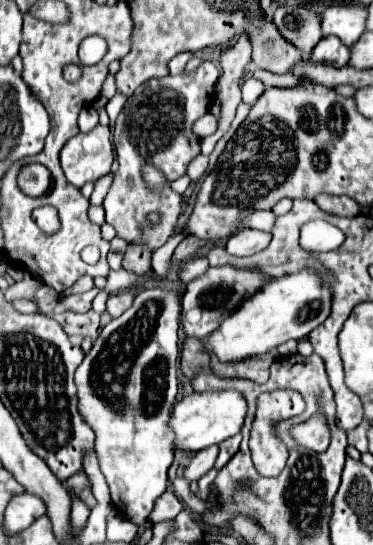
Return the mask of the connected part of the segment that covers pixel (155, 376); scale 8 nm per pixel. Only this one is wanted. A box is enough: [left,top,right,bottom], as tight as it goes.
[75,288,179,526]

